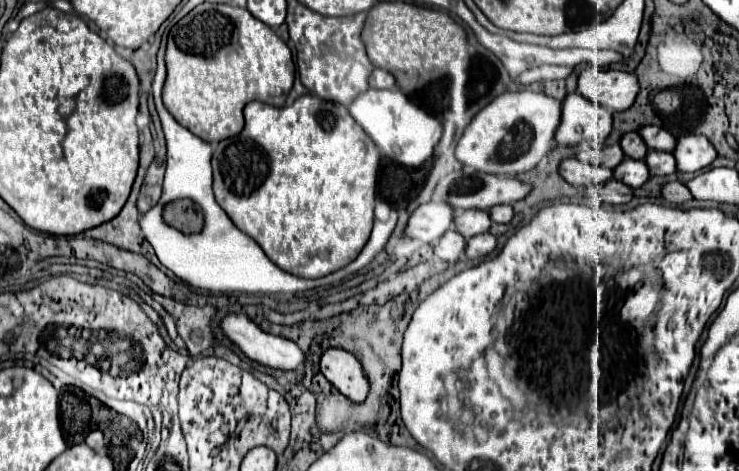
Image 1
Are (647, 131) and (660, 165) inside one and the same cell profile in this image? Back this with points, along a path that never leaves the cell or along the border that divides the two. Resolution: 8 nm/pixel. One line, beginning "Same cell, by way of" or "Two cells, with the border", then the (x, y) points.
Two cells, with the border (649, 149), (673, 153)

